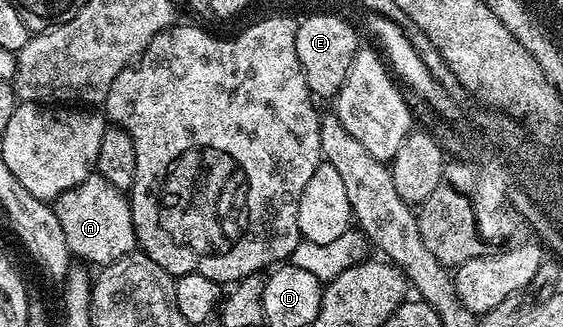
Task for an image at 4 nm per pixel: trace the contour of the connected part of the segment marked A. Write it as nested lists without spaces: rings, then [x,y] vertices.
[[[98,172],[59,194],[54,200],[54,209],[68,249],[81,263],[93,262],[96,268],[103,268],[137,249],[131,201],[125,191],[114,188],[110,180]]]

